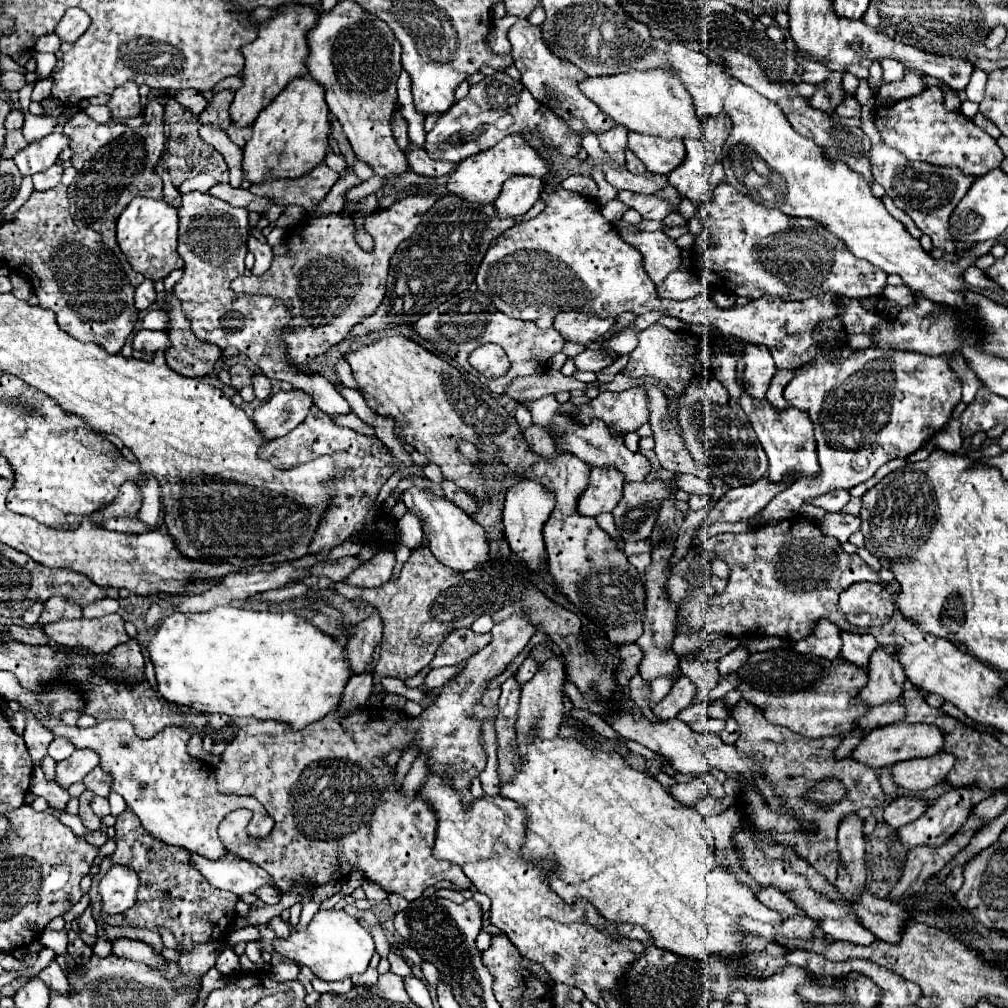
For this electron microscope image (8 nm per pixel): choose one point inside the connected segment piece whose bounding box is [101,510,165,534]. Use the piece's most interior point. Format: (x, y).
(133, 524)

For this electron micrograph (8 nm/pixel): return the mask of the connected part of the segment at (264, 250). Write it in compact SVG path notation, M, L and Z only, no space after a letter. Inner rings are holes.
M249 230L249 240L247 240L247 248L249 252L253 252L255 256L255 266L253 266L253 274L263 274L271 260L273 260L273 252L271 252L271 246L269 244L261 244L255 236L253 236L253 230Z

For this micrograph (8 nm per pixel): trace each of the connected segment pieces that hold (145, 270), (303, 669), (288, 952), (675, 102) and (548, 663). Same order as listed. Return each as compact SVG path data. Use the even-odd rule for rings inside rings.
M137 196L129 202L117 220L117 242L135 272L151 280L161 280L171 270L183 268L183 260L177 252L177 220L177 210L163 200Z
M217 606L197 614L173 612L155 626L147 650L155 666L159 694L167 702L193 706L197 712L207 714L219 712L227 716L283 720L293 728L305 728L327 716L341 702L345 684L351 676L343 644L291 612L273 614L267 610L233 606Z
M319 910L307 928L293 932L285 940L279 938L273 946L279 954L281 950L285 950L285 958L307 966L317 978L327 982L345 980L353 974L363 974L375 952L369 932L359 924L357 918L345 914L343 910Z
M669 66L651 70L631 70L613 76L589 76L579 82L579 90L593 100L607 116L633 132L655 134L663 138L699 138L703 130L695 116L695 106L679 76Z
M551 656L543 662L543 666L535 672L535 676L523 684L521 688L521 698L519 698L519 712L517 712L517 726L515 726L515 732L517 736L525 736L527 734L527 728L531 728L531 720L535 716L539 716L539 736L545 736L545 738L551 738L551 736L557 736L559 734L559 726L561 726L561 720L563 720L563 684L565 684L565 668L563 668L563 660L561 656Z

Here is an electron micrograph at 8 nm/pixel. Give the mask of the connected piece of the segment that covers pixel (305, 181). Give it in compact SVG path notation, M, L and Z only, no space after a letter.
M327 164L315 166L311 172L299 178L267 178L263 184L251 184L249 190L257 196L273 200L274 204L287 206L295 204L310 206L313 214L317 204L325 198L333 185L339 179L339 174L331 170Z

